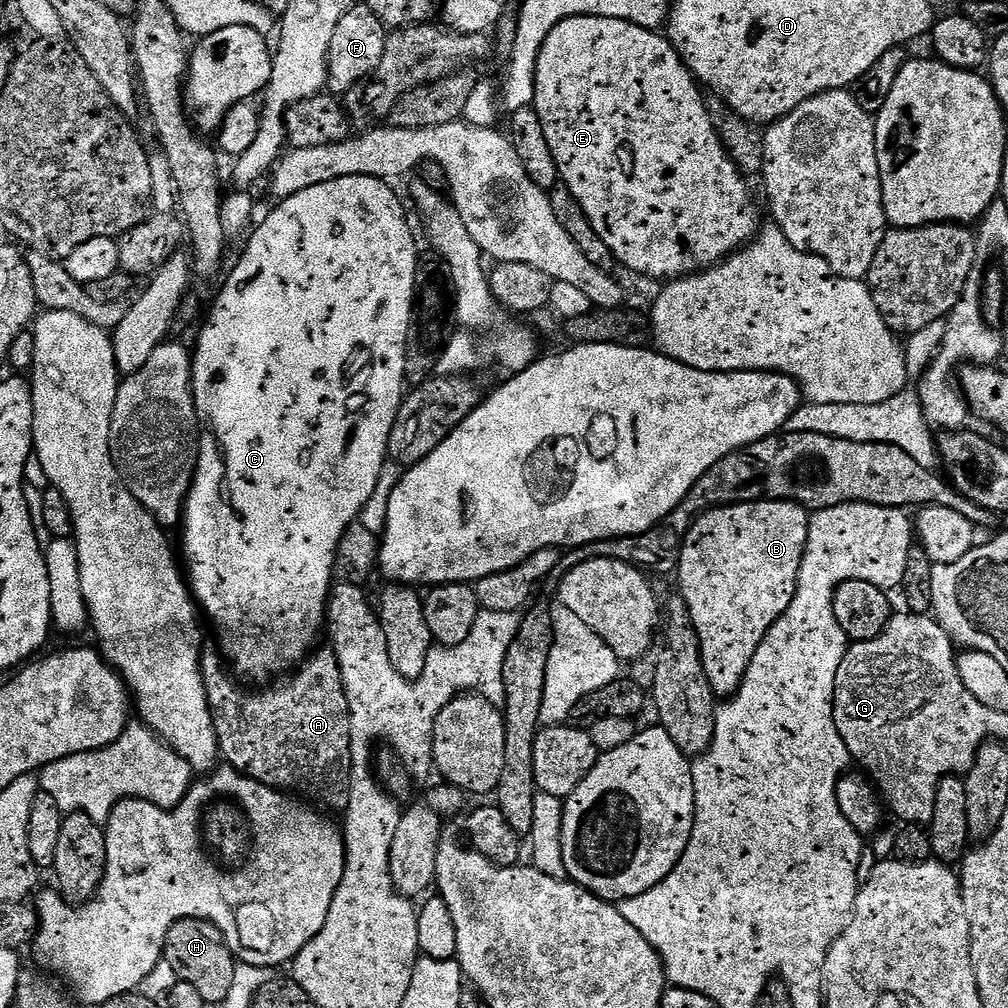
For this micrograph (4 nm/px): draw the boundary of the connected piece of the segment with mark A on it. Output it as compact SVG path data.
M331 650L319 652L309 655L295 669L291 677L293 680L289 684L276 682L271 686L261 687L264 688L261 692L247 692L244 688L236 688L237 677L226 667L226 661L219 651L205 651L200 657L200 669L223 763L235 768L243 776L253 776L271 788L299 794L305 801L321 809L333 808L336 814L340 814L350 802L352 727L336 653Z

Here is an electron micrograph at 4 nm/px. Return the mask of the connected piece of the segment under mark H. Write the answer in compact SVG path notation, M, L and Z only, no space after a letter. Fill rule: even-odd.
M191 916L174 922L174 926L170 926L166 934L162 959L170 962L170 966L174 966L177 980L190 982L190 986L194 986L194 990L202 994L205 1005L219 1006L226 998L226 994L230 994L238 961L218 926L214 926L208 920L199 920Z

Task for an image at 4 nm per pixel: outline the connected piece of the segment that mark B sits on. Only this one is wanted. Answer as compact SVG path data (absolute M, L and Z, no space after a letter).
M754 500L750 504L728 504L725 508L710 509L709 512L697 516L695 522L692 523L691 530L684 536L679 547L680 558L674 576L675 579L680 579L678 594L686 602L688 613L694 622L694 630L698 634L698 642L702 650L704 673L717 697L730 698L740 688L740 683L744 680L744 675L750 666L750 662L754 662L754 654L758 650L762 638L766 638L772 623L788 609L790 602L794 598L796 579L800 573L802 558L806 550L806 542L808 541L809 519L809 509L804 508L801 504L794 503L793 500Z

